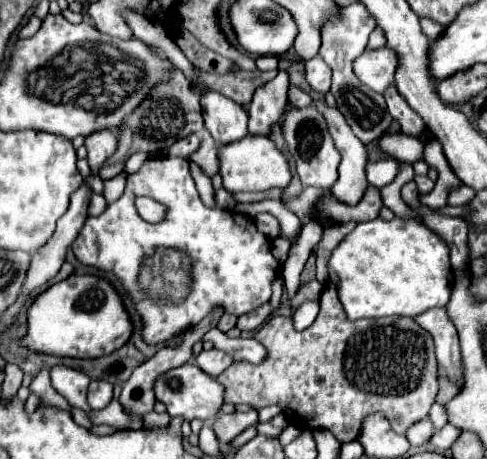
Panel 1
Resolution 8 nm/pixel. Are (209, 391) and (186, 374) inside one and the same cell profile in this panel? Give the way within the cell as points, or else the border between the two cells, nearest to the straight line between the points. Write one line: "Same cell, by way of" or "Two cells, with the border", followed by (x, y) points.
Same cell, by way of (197, 383)

